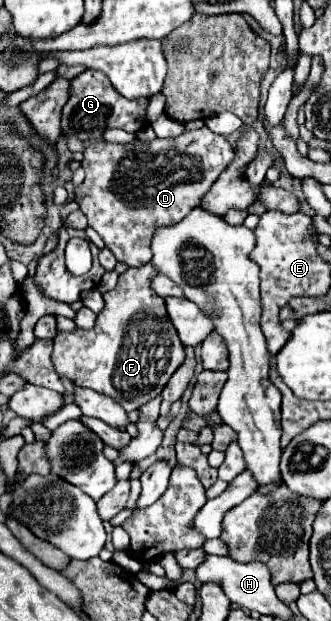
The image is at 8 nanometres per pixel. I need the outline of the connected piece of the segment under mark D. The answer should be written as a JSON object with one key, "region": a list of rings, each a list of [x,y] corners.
{"region":[[[206,126],[200,130],[184,130],[176,138],[156,138],[152,142],[136,140],[132,144],[114,144],[98,140],[84,150],[82,168],[86,178],[82,186],[76,188],[74,200],[86,214],[88,226],[102,236],[106,248],[112,250],[118,262],[124,262],[126,266],[142,266],[152,258],[150,240],[154,228],[180,222],[196,204],[202,202],[202,196],[210,190],[214,180],[218,180],[218,176],[230,166],[230,160],[234,160],[234,148],[224,136],[214,134]]]}

